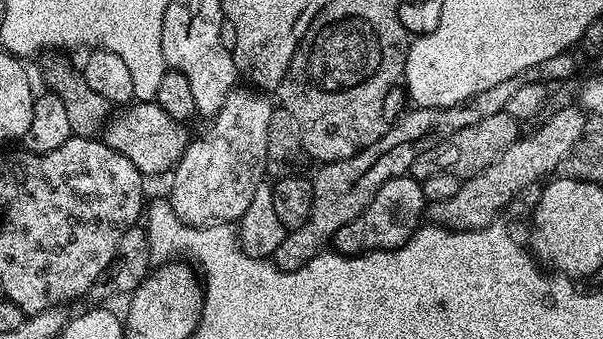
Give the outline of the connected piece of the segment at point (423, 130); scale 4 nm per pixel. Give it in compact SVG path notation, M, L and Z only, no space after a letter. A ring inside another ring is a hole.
M572 51L555 54L555 58L547 58L547 62L539 62L533 68L528 68L527 71L521 73L521 75L512 76L503 82L498 82L497 85L490 86L488 90L483 90L479 94L475 94L455 106L447 106L446 108L410 107L411 110L406 116L401 116L398 120L395 120L395 123L374 144L367 146L363 150L359 150L359 154L355 154L351 158L330 160L322 163L318 167L321 169L318 170L317 177L312 177L311 180L313 186L311 214L303 227L286 231L279 250L273 252L271 257L273 263L278 268L298 268L306 264L311 258L318 256L326 245L332 241L333 235L339 230L339 226L347 226L347 222L351 222L351 218L363 214L363 210L375 198L375 194L379 190L379 186L383 186L383 182L387 182L392 176L406 175L411 162L415 162L415 158L419 158L419 154L427 154L435 146L439 146L439 142L451 138L451 134L455 134L455 130L463 130L466 126L475 126L475 122L483 122L483 118L491 118L491 114L504 112L507 102L511 102L511 97L515 95L515 90L519 90L519 86L536 84L538 82L550 82L549 80L567 79L577 68L577 60L573 55Z

